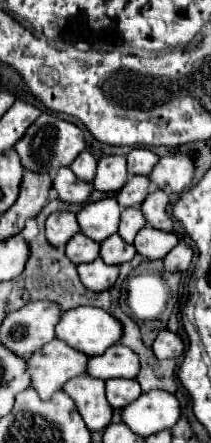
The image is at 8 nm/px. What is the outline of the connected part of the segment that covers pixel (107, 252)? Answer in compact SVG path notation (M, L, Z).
M113 234L111 238L107 238L107 240L101 242L101 252L99 252L99 256L101 256L107 264L117 264L117 266L121 266L121 264L129 262L135 254L137 254L135 246L123 242L123 240L119 238L119 234Z

